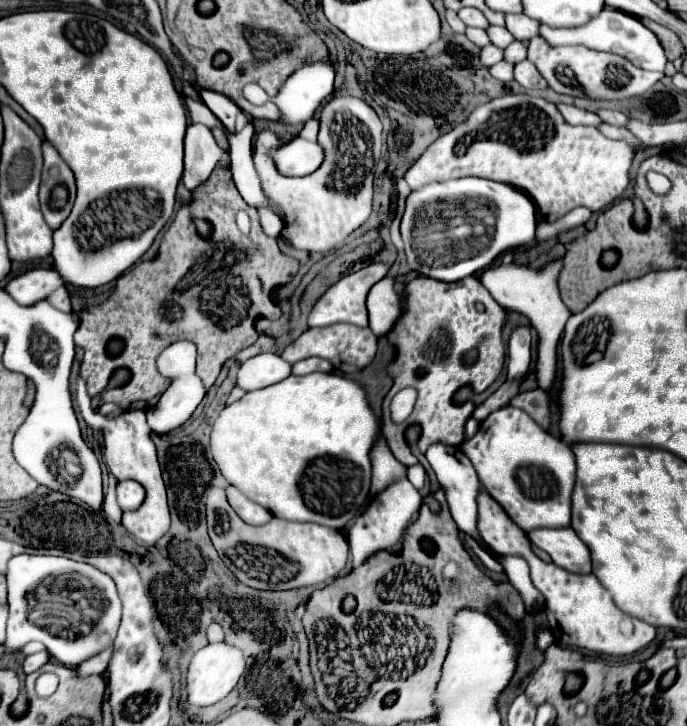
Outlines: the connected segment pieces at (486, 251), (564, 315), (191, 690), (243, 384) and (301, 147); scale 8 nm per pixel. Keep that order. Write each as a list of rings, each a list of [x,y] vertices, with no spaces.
[[[484,178],[436,182],[406,198],[400,232],[412,270],[440,282],[458,282],[488,268],[502,252],[532,244],[536,208],[522,190],[502,182]]]
[[[550,262],[544,268],[526,268],[526,266],[516,266],[516,264],[500,264],[496,268],[490,268],[482,274],[482,284],[486,290],[492,294],[492,298],[508,310],[520,312],[526,318],[530,318],[530,324],[538,330],[540,342],[538,342],[538,360],[536,360],[536,376],[538,376],[538,386],[542,390],[550,390],[552,382],[556,378],[556,344],[562,336],[564,324],[570,318],[570,310],[564,306],[558,294],[558,272],[562,268],[562,262]]]
[[[224,642],[220,644],[208,644],[202,650],[194,654],[190,660],[188,672],[186,672],[186,692],[188,692],[188,704],[192,706],[210,706],[220,702],[230,694],[230,690],[236,686],[240,676],[246,670],[244,656],[238,648],[228,646]]]
[[[270,352],[258,354],[240,366],[236,386],[240,386],[246,392],[260,390],[264,386],[270,386],[288,378],[290,370],[292,366],[286,364],[278,354],[270,354]]]
[[[300,136],[280,148],[274,148],[270,156],[282,176],[312,174],[324,160],[322,148],[316,142],[308,142]]]

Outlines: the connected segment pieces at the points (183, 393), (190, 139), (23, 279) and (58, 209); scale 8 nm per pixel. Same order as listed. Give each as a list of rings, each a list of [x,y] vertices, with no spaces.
[[[184,358],[166,364],[162,374],[170,374],[170,386],[158,400],[156,408],[146,412],[147,422],[156,434],[166,434],[182,426],[206,394],[194,364],[186,364]]]
[[[190,124],[184,138],[184,184],[194,190],[208,180],[216,166],[230,166],[230,154],[222,150],[210,128],[204,124]]]
[[[36,268],[10,280],[6,290],[20,306],[32,306],[46,300],[60,286],[64,286],[64,282],[60,280],[60,274],[56,270]]]
[[[50,142],[42,144],[42,154],[44,168],[40,184],[40,204],[46,224],[56,230],[70,216],[76,198],[74,174]]]

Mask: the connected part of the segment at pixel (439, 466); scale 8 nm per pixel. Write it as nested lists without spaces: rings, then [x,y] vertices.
[[[432,444],[426,452],[426,458],[428,458],[428,462],[430,462],[430,466],[438,478],[440,488],[446,494],[446,502],[448,502],[448,508],[450,508],[450,514],[452,514],[456,526],[461,532],[473,539],[481,539],[477,530],[478,505],[476,500],[476,494],[478,494],[478,488],[481,488],[481,484],[478,482],[478,476],[474,472],[472,464],[466,460],[462,450],[446,446],[446,444]]]

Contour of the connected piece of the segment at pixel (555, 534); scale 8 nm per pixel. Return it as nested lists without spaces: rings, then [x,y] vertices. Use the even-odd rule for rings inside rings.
[[[538,528],[528,532],[528,538],[548,552],[560,568],[576,574],[590,572],[590,552],[572,528]]]

